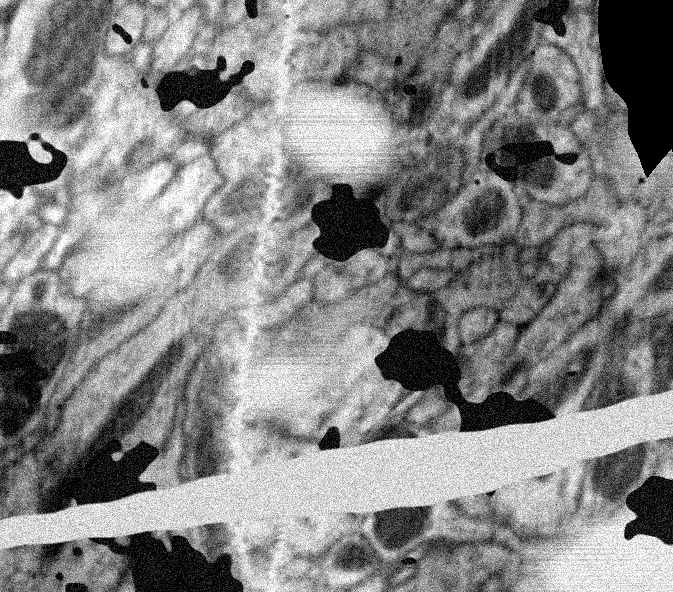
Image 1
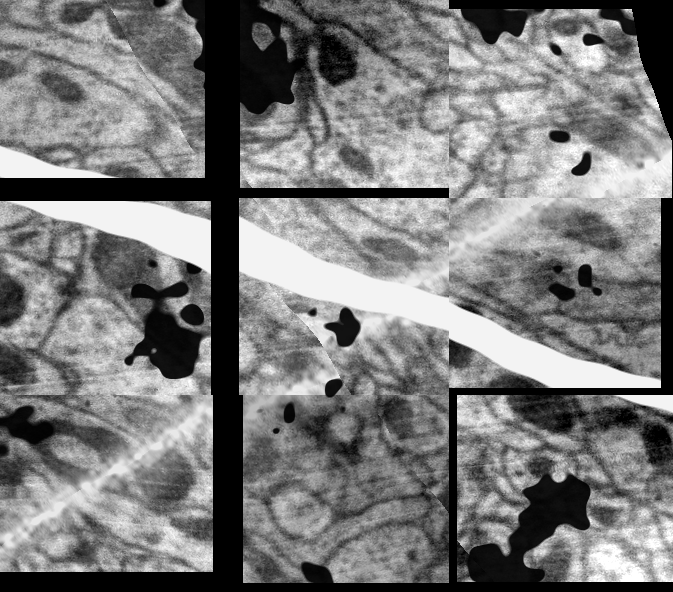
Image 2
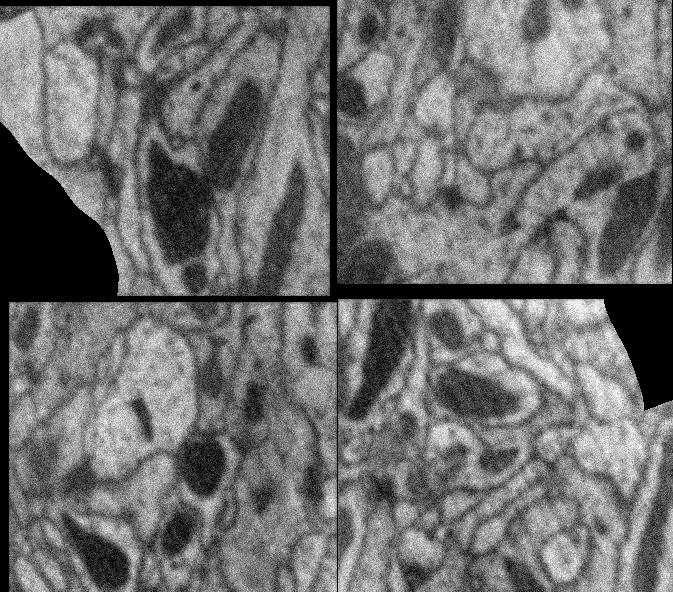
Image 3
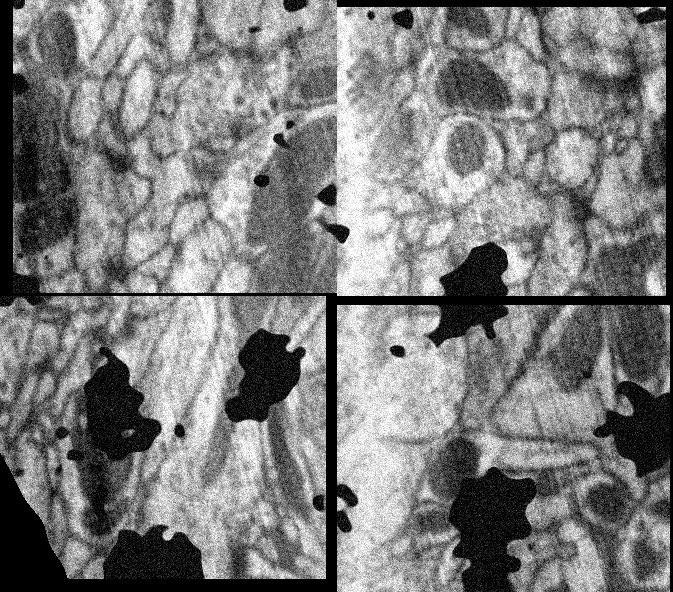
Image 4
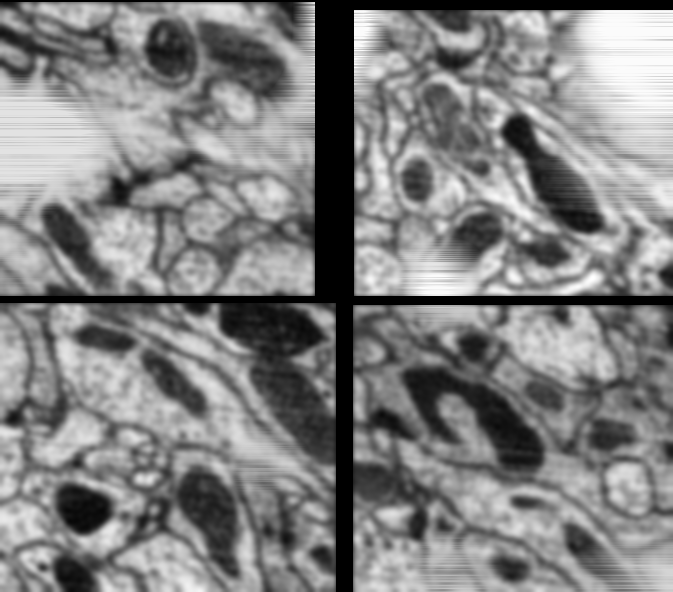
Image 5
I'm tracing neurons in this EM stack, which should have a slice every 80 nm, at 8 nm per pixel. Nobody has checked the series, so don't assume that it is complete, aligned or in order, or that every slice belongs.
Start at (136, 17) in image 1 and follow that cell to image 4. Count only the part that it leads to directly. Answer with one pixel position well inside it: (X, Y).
(85, 109)

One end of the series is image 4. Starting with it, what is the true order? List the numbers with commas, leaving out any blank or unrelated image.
4, 1, 3, 5, 2

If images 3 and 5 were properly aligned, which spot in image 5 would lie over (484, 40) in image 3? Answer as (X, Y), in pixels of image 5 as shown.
(303, 272)

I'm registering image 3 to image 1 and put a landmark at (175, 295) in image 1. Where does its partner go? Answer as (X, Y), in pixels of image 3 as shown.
(271, 85)

